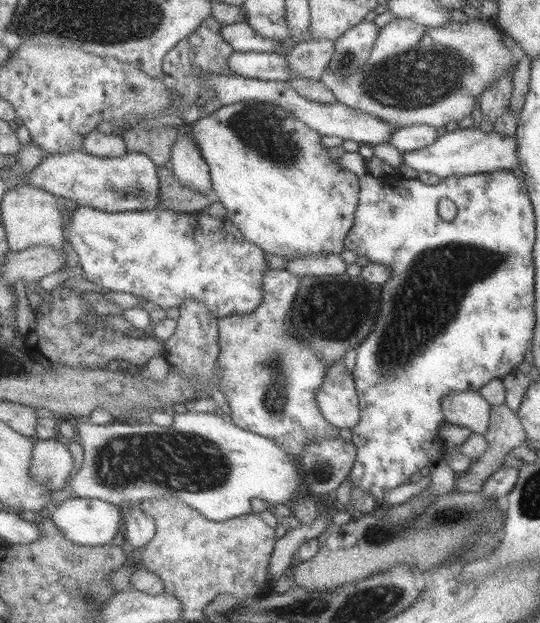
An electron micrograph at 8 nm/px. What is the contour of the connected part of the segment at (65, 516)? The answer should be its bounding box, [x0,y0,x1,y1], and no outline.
[45,498,124,547]

